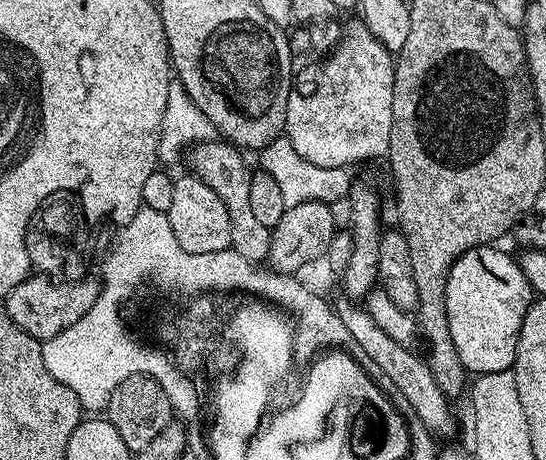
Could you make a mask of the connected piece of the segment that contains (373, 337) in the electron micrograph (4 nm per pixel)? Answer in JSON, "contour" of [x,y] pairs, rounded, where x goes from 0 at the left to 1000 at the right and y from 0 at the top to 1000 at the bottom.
{"contour":[[[636,665],[619,680],[632,711],[639,713],[645,746],[650,752],[658,750],[667,774],[731,846],[733,861],[745,865],[747,878],[760,889],[762,904],[784,926],[782,935],[797,948],[830,941],[833,900],[826,893],[828,876],[819,857],[808,852],[808,843],[800,843],[800,826],[793,826],[793,809],[782,798],[780,776],[766,778],[756,763],[744,761],[727,737],[714,735],[668,676]]]}

